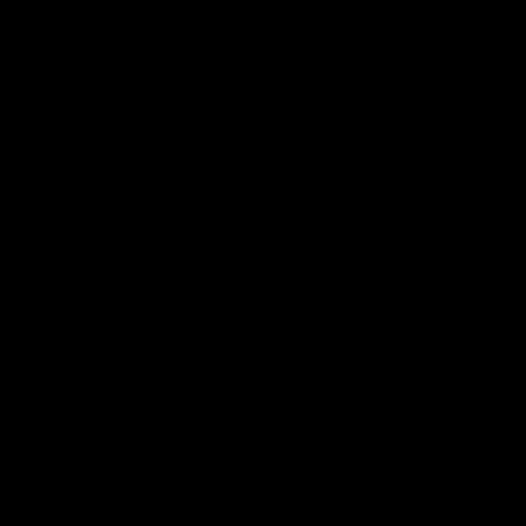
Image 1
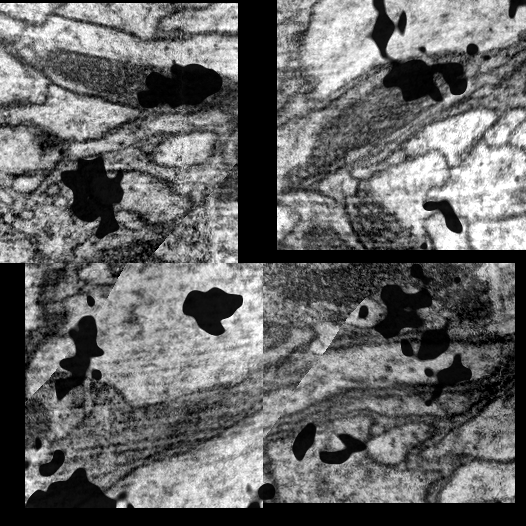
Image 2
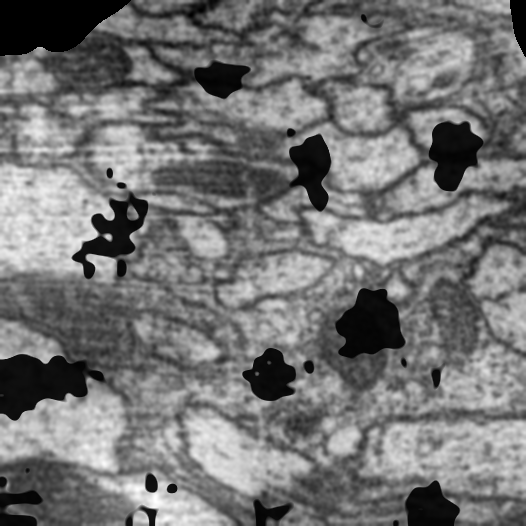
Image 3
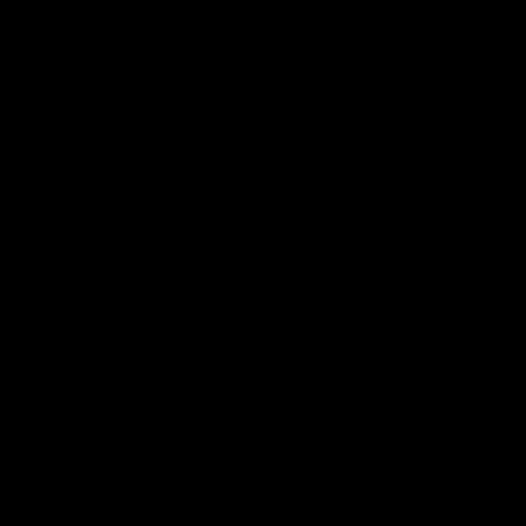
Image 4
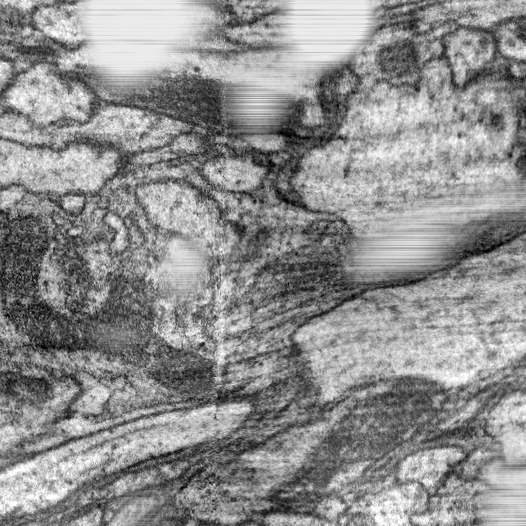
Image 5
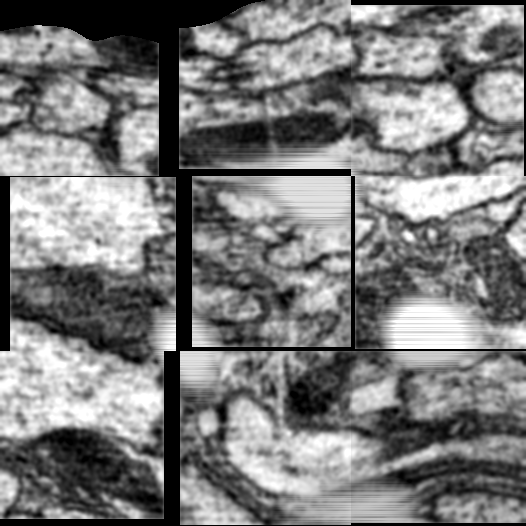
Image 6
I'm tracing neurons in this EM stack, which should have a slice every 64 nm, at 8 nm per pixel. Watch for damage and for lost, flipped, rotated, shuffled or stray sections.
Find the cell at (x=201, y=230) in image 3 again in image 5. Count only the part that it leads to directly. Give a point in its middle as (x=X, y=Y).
(x=239, y=174)

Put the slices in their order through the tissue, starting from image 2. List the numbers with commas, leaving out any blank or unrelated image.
2, 5, 6, 3

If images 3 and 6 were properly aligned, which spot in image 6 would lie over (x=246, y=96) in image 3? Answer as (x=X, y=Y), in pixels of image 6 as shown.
(x=278, y=51)

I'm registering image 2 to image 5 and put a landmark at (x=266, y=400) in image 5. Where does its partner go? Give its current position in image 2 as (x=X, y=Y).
(x=293, y=77)

